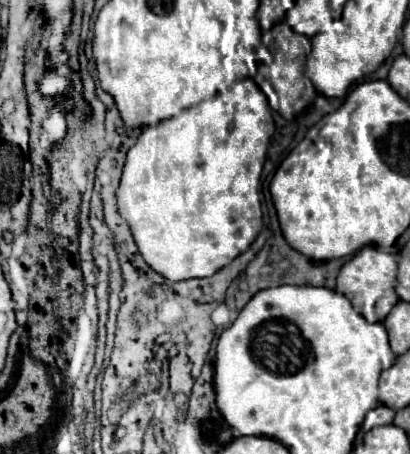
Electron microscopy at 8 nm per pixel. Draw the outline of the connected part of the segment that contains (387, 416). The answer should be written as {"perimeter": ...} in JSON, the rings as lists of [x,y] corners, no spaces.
{"perimeter":[[[380,404],[378,408],[374,408],[374,410],[370,410],[370,412],[366,414],[362,428],[364,428],[364,432],[368,432],[368,430],[372,430],[374,426],[392,424],[392,420],[394,420],[394,410],[388,408],[388,406],[382,406],[382,404]]]}

